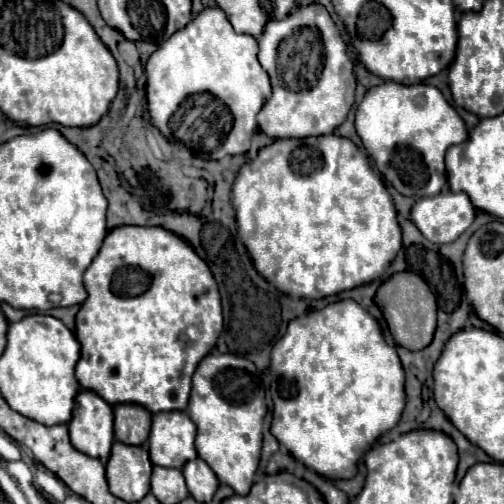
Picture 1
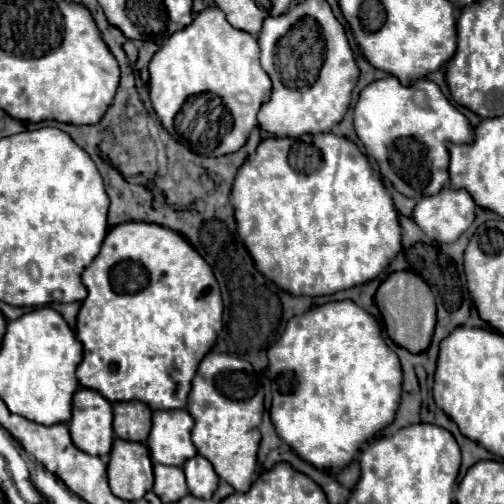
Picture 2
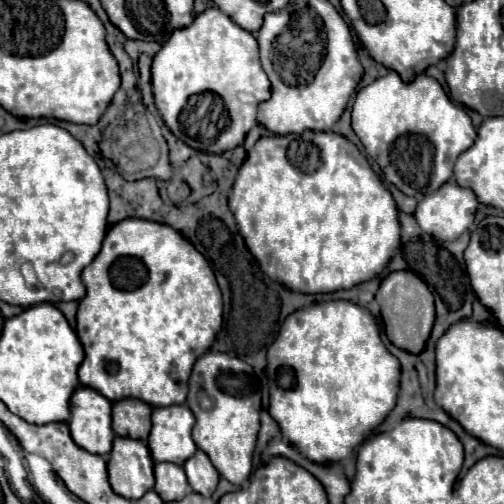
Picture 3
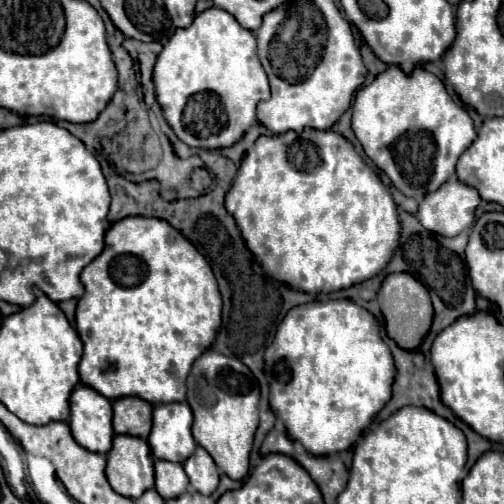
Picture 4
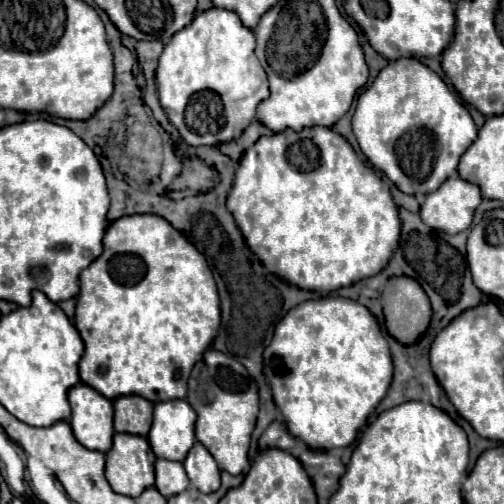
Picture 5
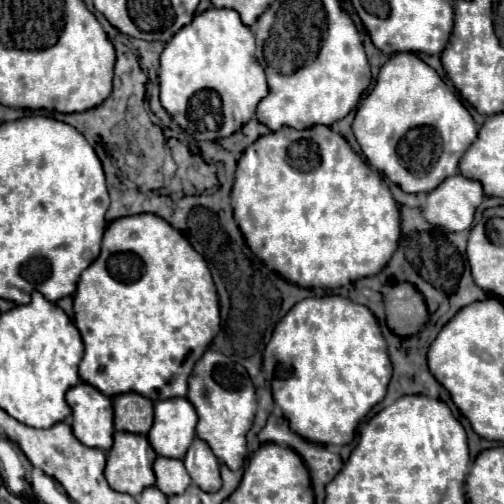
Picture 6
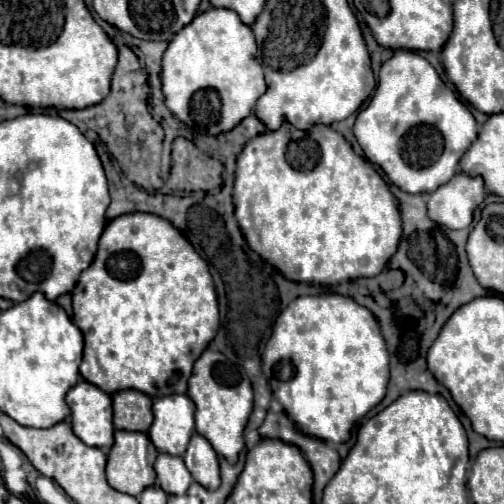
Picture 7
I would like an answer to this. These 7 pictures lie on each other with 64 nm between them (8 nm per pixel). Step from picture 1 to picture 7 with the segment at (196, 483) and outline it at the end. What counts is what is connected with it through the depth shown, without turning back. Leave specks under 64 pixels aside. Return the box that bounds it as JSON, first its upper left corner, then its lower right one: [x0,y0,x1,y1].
[184,434,220,490]

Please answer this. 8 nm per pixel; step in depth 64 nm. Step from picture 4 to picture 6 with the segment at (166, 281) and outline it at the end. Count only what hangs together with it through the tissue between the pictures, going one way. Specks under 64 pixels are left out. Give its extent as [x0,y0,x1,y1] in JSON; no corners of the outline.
[74,214,220,402]

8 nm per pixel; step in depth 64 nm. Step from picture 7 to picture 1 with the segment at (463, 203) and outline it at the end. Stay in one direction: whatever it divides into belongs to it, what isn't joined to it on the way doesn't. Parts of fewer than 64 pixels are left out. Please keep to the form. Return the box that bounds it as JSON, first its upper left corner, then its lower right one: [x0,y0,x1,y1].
[410,190,476,244]

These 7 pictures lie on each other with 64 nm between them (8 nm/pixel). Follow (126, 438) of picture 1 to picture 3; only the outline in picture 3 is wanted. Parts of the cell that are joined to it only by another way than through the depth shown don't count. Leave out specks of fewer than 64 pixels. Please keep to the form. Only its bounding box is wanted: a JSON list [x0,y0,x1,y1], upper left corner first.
[112,400,152,442]

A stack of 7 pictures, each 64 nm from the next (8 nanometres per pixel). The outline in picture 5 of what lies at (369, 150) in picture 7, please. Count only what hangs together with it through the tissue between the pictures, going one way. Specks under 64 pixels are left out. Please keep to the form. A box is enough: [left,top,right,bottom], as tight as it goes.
[352,58,476,194]

